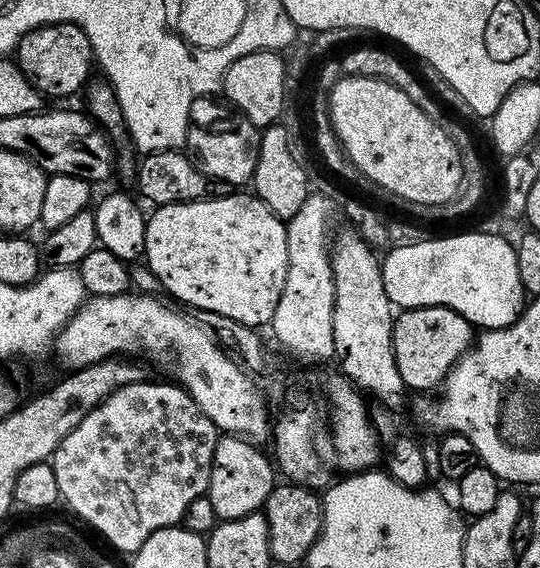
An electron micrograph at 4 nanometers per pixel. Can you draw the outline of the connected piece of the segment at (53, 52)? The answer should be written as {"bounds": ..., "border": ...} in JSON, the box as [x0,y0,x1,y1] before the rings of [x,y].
{"bounds":[16,24,92,96],"border":[[[43,24],[40,28],[31,28],[19,39],[16,45],[16,67],[27,81],[31,80],[46,96],[74,96],[86,88],[91,79],[92,53],[90,43],[82,28],[75,24]]]}

